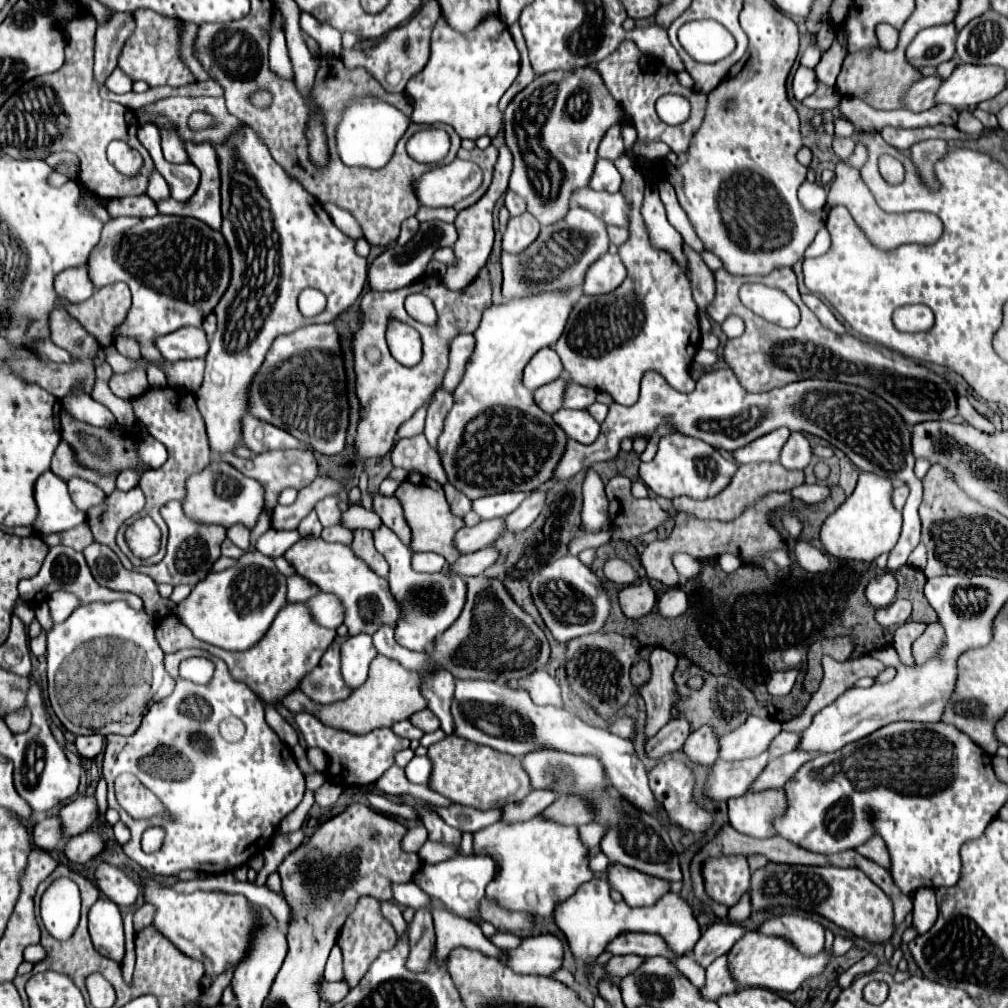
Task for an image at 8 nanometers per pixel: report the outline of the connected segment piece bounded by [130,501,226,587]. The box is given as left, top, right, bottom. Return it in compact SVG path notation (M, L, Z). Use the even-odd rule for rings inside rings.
M180 501L166 503L162 507L162 517L170 529L168 551L166 551L164 561L160 561L158 565L152 565L152 567L134 567L132 565L130 569L150 575L156 583L168 583L168 585L186 583L186 585L194 587L198 581L202 581L210 573L212 563L220 557L220 543L226 537L226 529L220 525L198 525L198 523L190 521L188 517L184 517Z

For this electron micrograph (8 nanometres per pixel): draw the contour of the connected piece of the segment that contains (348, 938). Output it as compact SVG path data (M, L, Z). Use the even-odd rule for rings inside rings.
M362 897L356 905L356 909L350 913L348 921L344 923L340 937L338 937L338 945L342 947L344 953L344 979L350 983L350 987L356 987L358 981L366 975L370 963L382 953L394 947L396 941L396 933L392 929L392 925L382 919L380 913L380 903L374 897Z

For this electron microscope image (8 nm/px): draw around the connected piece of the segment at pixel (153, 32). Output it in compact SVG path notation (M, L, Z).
M148 9L136 11L134 17L136 17L136 31L126 41L122 55L119 55L118 58L118 67L126 75L130 75L134 81L142 79L150 87L156 87L156 85L180 87L180 85L194 83L195 77L192 77L192 73L186 69L186 65L182 65L180 59L176 57L178 55L176 53L176 33L180 31L180 21L170 19L170 17L160 17L158 13L148 11Z

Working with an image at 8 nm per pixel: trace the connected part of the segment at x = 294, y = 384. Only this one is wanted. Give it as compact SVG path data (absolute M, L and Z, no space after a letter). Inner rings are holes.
M306 325L294 333L280 335L272 343L262 367L254 375L248 391L248 413L256 419L272 423L298 441L310 445L324 455L336 455L344 449L348 427L348 403L344 397L344 369L340 359L338 331L334 325Z

